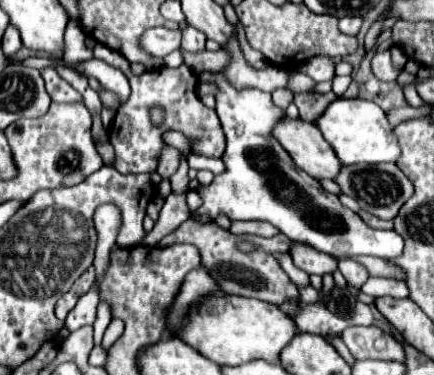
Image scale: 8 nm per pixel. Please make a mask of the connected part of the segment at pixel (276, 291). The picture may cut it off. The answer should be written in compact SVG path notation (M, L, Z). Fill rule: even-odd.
M193 219L185 221L181 229L173 231L171 235L163 237L159 241L159 247L169 247L175 243L187 243L195 245L201 253L201 265L203 269L213 277L213 281L219 285L221 291L241 297L255 297L273 305L283 305L299 299L299 289L291 283L287 273L281 269L279 261L273 257L273 253L289 253L293 241L285 235L275 235L271 239L263 239L263 253L241 253L237 251L235 243L243 241L243 237L233 235L227 229L221 229L215 221L209 223L197 223Z

